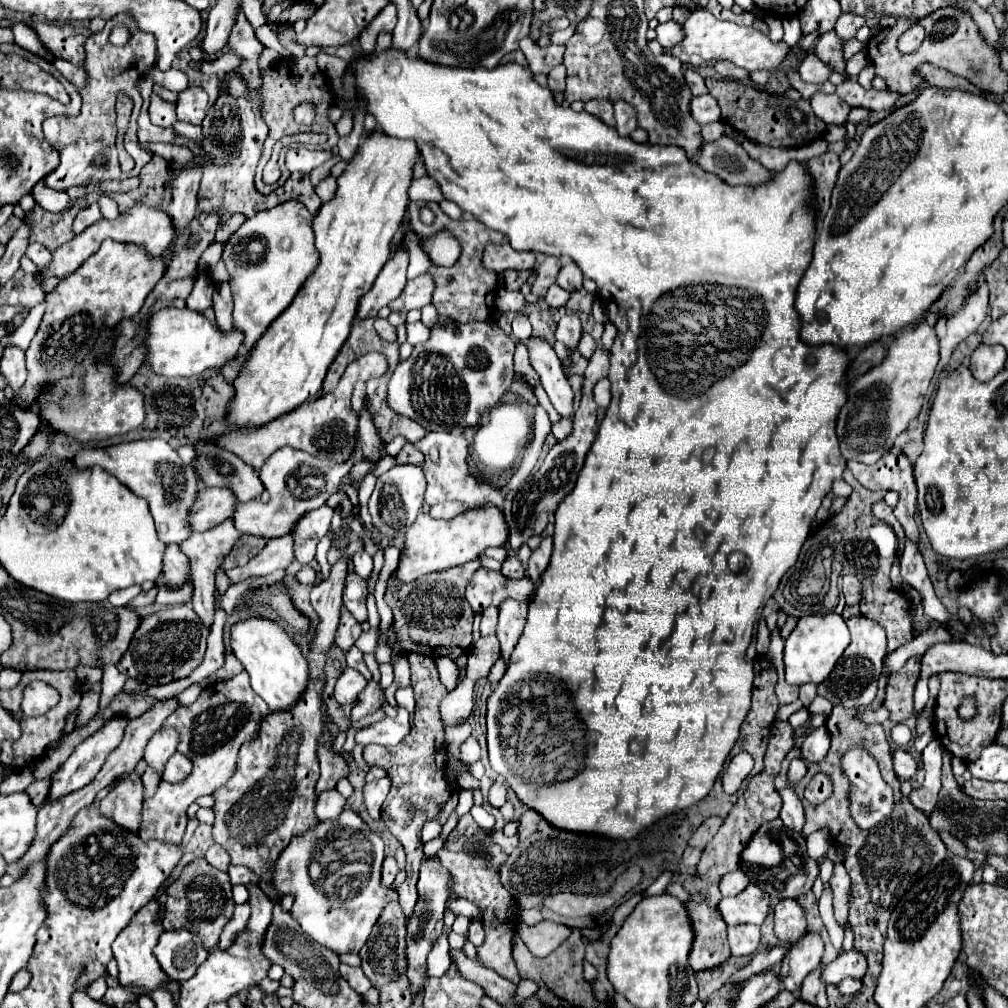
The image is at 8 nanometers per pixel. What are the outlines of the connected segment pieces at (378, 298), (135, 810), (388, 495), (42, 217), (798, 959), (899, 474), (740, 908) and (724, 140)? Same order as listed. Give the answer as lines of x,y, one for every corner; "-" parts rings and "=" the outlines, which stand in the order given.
402,246
394,258
390,258
384,268
380,270
374,286
360,298
356,320
376,318
380,308
390,304
406,284
406,266
408,266
408,252
=
124,774
120,784
100,802
100,812
130,834
138,834
142,822
142,792
140,776
=
394,466
382,474
376,488
368,500
368,510
372,514
372,524
380,536
402,536
410,524
416,520
426,490
426,478
420,466
=
73,205
59,215
42,214
40,206
26,212
26,222
32,228
28,242
40,242
48,250
56,250
58,246
70,241
75,236
72,232
72,222
79,211
78,207
=
820,932
804,934
782,960
780,980
784,988
790,992
796,992
804,976
818,968
822,954
824,954
824,942
822,942
=
888,450
876,464
848,462
848,468
856,476
856,480
860,480
862,486
866,486
868,490
896,490
900,494
900,500
898,500
898,506
896,506
894,516
902,524
902,528
906,532
906,540
918,544
920,534
918,534
918,526
914,522
914,512
916,512
916,482
914,482
914,476
912,476
912,466
904,458
904,454
900,454
898,450
=
750,884
738,896
722,898
718,908
728,926
736,926
736,924
758,924
760,926
768,916
770,898
756,884
=
720,136
714,142
704,142
700,148
698,164
724,178
728,184
760,184
772,178
772,172
752,160
742,144
730,136

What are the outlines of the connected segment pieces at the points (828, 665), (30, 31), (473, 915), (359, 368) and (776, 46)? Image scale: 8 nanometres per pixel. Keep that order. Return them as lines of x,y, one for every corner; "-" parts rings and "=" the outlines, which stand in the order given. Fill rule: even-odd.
824,614
824,616
804,616
798,620
792,634
786,638
784,662
786,662
786,682
788,684
820,684
834,670
838,658
844,654
850,644
850,632
840,614
=
10,22
10,28
14,32
14,42
20,48
24,48
24,50
28,50
28,52
32,52
48,62
54,60
54,54
40,42
40,38
32,26
28,26
26,22
=
450,896
448,898
448,910
454,912
456,916
466,916
468,920
480,920
478,906
472,904
472,902
468,902
462,896
=
378,352
364,354
348,364
346,372
342,374
334,392
320,396
318,400
306,402
300,410
286,414
284,418
276,418
276,422
268,422
260,430
236,430
228,432
216,440
218,446
240,456
246,464
250,464
256,472
266,464
266,460
280,448
290,446
294,450
304,450
314,458
326,458
328,464
344,464
356,450
356,432
358,432
358,416
352,410
352,390
358,380
370,380
382,376
386,372
386,358
=
708,10
692,12
690,18
684,22
684,30
686,30
686,38
680,44
676,44
670,52
682,62
694,64
694,66
714,66
718,60
730,60
736,66
746,68
748,72
752,70
776,72
784,64
790,52
790,46
784,40
772,42
768,34
762,34
760,30
738,26
726,20
718,20

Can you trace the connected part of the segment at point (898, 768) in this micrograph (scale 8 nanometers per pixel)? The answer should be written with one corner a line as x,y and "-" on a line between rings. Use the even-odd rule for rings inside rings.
896,748
894,750
894,772
896,772
896,776
900,778
910,778
910,776
914,776
916,774
916,768
918,768
918,764
916,764
916,760
906,752
906,750
902,750
902,748

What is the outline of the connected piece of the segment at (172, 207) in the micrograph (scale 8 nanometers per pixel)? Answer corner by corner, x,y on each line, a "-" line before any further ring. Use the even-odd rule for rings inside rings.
188,164
174,180
172,180
172,200
166,206
166,212
172,214
176,234
180,228
188,226
188,220
196,214
196,200
198,200
198,188
202,180
202,166

